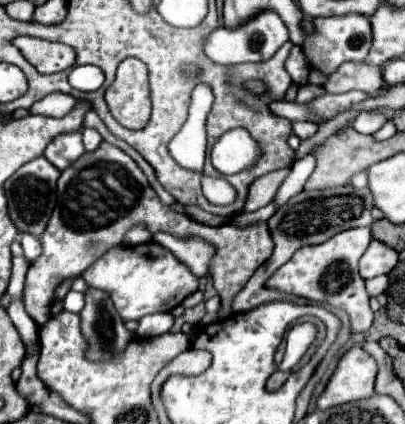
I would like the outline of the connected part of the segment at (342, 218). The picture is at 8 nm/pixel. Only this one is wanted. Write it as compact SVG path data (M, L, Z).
M353 186L327 188L327 190L315 190L315 192L299 192L289 202L285 202L267 220L271 238L275 240L275 250L273 250L271 258L251 276L251 280L245 284L245 288L233 298L233 302L235 302L235 304L231 304L233 312L247 312L247 310L251 310L251 308L255 308L255 306L259 306L263 302L271 302L275 298L289 298L289 300L293 300L293 296L289 296L289 294L279 292L279 290L271 290L271 288L265 286L267 280L271 278L271 274L277 272L287 260L291 260L295 250L301 248L301 246L325 242L325 240L333 238L335 234L339 234L343 230L349 230L349 228L369 226L373 222L371 208L373 208L371 192L367 188L355 190Z

